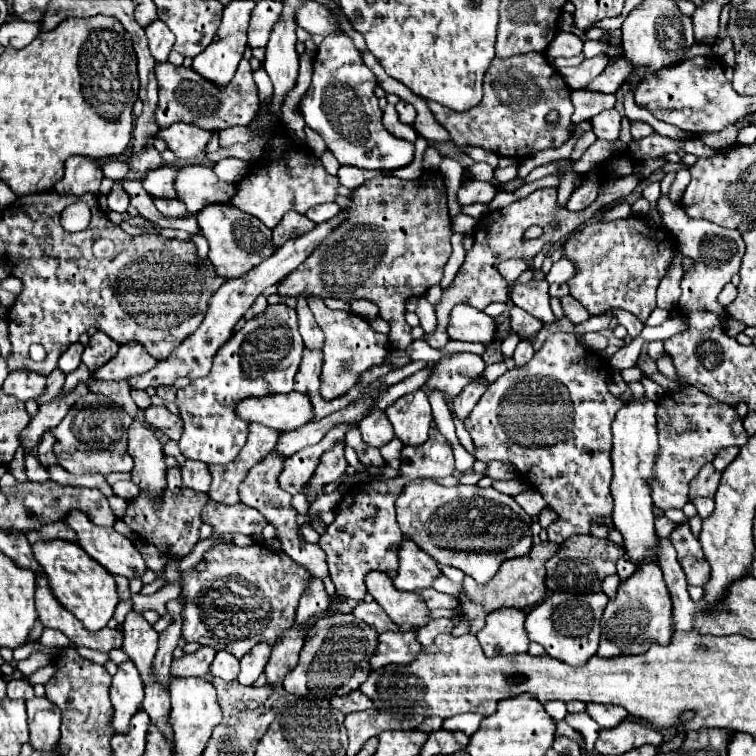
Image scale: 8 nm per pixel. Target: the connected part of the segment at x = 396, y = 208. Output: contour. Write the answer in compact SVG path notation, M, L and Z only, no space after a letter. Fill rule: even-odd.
M425 173L415 180L400 180L400 178L370 178L360 188L356 188L350 196L350 204L342 210L346 218L338 224L338 230L332 230L326 236L322 246L316 250L286 278L282 278L278 286L278 294L288 298L340 298L346 302L352 300L370 300L378 306L380 318L390 324L390 342L398 350L406 350L412 342L410 324L404 320L404 304L412 296L422 296L432 284L442 280L444 264L450 256L450 216L448 216L448 198L446 186L440 180L434 180L432 186L420 186L425 181Z

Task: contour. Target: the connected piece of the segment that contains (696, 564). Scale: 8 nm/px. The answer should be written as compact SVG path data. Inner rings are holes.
M680 524L672 536L670 536L676 552L678 552L678 562L686 574L688 584L694 586L706 586L710 580L710 564L704 558L702 546L698 538L692 536L688 524Z

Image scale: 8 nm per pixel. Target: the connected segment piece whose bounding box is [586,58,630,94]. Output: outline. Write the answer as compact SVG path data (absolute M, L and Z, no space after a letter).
M618 58L614 64L606 66L606 70L598 78L594 78L594 82L590 82L590 86L586 86L586 90L614 94L624 84L626 74L630 74L630 62L626 62L624 58Z

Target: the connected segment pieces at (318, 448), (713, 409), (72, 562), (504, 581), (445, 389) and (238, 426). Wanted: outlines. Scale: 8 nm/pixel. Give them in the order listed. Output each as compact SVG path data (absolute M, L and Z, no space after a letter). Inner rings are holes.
M342 424L342 426L334 426L326 438L322 438L318 444L314 446L306 446L302 450L298 450L296 454L292 454L290 458L284 460L284 470L280 474L280 488L286 490L288 494L298 494L302 492L302 488L306 486L306 482L312 478L320 456L330 450L330 446L334 446L334 442L342 442L346 436L346 430L350 430L350 426L358 426L356 424Z
M682 388L678 392L664 394L658 400L656 420L658 420L656 426L658 426L660 446L658 446L658 458L654 462L654 476L650 476L650 494L652 494L654 506L662 510L682 509L682 506L688 502L688 482L690 482L690 478L694 478L694 474L698 474L698 470L706 462L712 462L714 456L718 454L718 450L728 448L728 446L740 448L748 442L748 436L746 436L744 426L742 426L742 418L736 414L736 408L716 402L714 398L706 396L698 388Z
M64 540L36 542L32 544L32 552L48 578L48 586L54 598L68 612L72 612L84 624L86 630L96 632L104 628L108 620L114 616L114 608L118 604L114 576L98 562L94 562L94 558L90 558L78 544L70 544Z
M540 542L536 546L532 546L530 554L522 556L522 558L512 558L512 560L504 560L496 572L496 576L486 582L486 584L478 584L474 582L470 576L464 576L462 580L462 594L458 596L458 612L468 620L470 624L470 632L476 634L482 624L484 624L484 618L494 612L494 610L500 610L500 608L520 608L520 610L528 610L532 606L536 606L538 602L544 600L544 594L546 594L546 584L544 584L544 562L554 554L558 552L558 544L554 542Z
M454 352L440 362L436 362L436 372L430 376L430 380L422 386L424 394L430 394L432 390L438 390L444 394L444 400L456 398L464 386L470 382L470 378L482 374L486 368L484 360L476 354L466 352Z
M284 304L268 306L262 314L248 320L242 330L234 332L234 336L214 356L210 374L206 378L192 380L176 394L176 406L184 420L184 434L178 442L184 458L206 464L232 462L246 444L250 426L236 414L236 404L250 396L292 392L294 374L302 360L302 348L304 342L298 334L296 312Z

